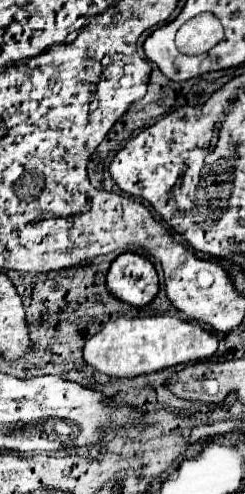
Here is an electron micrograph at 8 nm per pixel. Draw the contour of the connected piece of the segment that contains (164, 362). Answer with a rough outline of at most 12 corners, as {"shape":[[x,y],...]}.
{"shape":[[165,315],[119,317],[83,347],[109,377],[215,355],[217,337]]}

